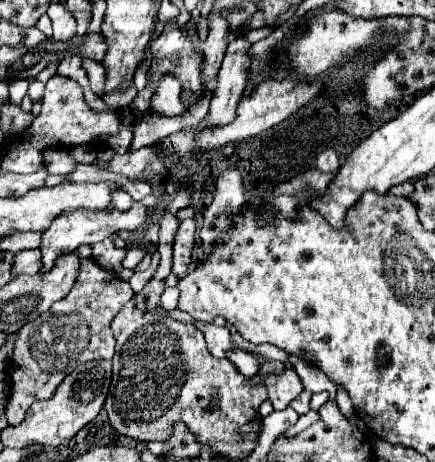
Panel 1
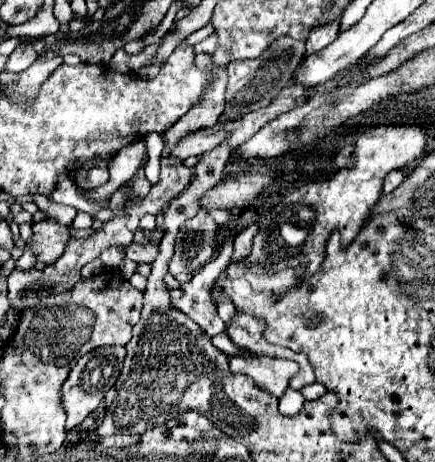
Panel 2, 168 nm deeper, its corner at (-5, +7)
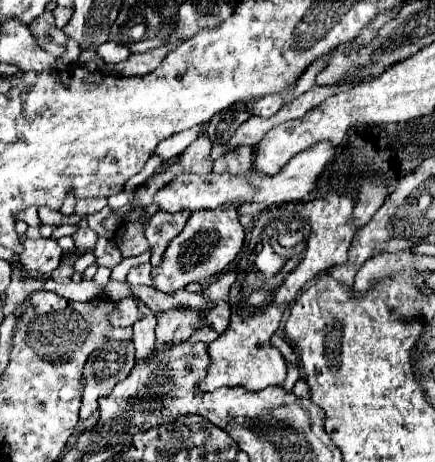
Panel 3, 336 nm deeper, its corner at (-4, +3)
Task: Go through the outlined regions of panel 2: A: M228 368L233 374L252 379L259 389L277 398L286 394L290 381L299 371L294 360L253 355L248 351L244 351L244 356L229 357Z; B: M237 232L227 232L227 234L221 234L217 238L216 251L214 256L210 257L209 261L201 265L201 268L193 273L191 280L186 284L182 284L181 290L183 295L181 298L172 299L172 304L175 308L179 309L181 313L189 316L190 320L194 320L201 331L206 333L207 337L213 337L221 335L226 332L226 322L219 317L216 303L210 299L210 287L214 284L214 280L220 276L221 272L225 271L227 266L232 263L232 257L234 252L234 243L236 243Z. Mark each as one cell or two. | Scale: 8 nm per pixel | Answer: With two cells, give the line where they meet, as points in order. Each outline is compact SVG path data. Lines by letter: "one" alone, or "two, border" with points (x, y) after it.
A: one
B: one

